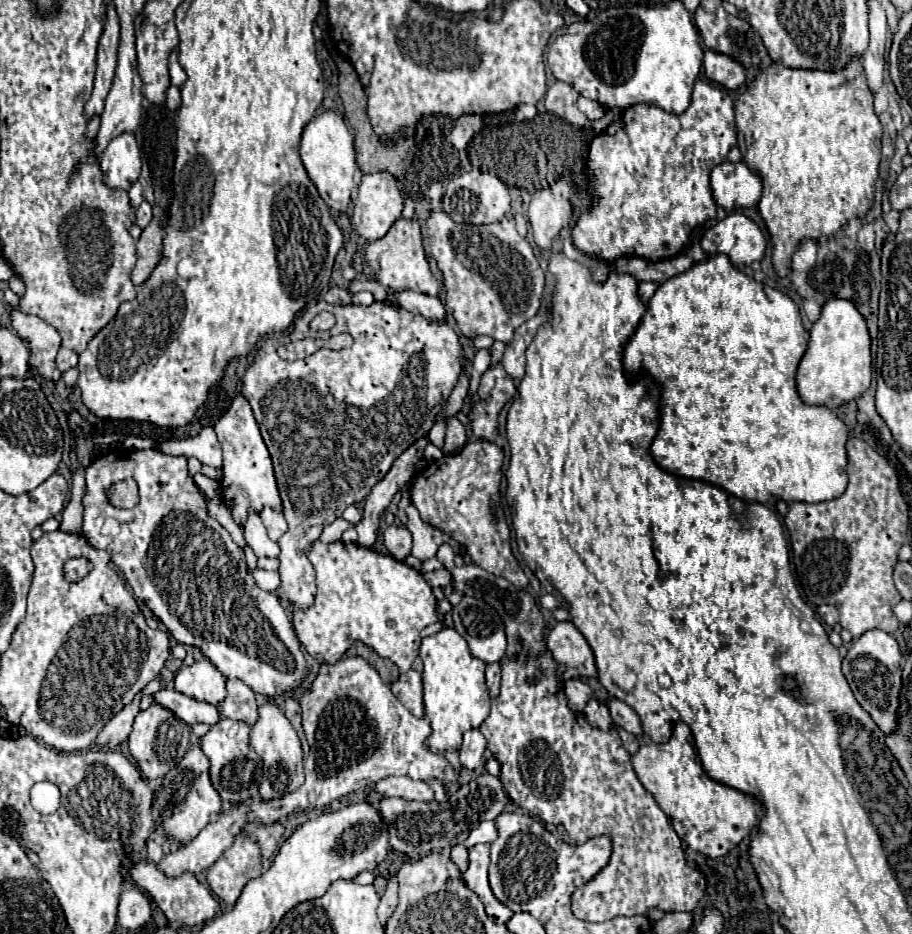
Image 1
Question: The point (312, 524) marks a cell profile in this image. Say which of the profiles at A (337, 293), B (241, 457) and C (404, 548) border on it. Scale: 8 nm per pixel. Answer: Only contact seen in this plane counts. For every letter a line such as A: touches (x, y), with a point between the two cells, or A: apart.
A: touches (335, 303)
B: touches (266, 447)
C: apart

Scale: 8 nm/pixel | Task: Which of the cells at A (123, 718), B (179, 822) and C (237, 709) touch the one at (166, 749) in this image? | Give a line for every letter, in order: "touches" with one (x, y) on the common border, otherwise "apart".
A: touches (132, 723)
B: touches (176, 764)
C: apart

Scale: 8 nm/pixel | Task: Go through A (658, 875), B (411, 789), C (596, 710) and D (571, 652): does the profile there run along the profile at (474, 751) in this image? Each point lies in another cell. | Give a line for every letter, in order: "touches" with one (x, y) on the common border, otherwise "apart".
A: touches (484, 736)
B: apart
C: apart
D: apart

